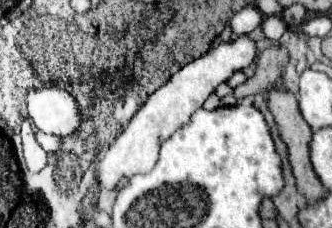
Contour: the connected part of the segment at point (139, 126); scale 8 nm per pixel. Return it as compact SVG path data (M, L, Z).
M240 35L228 43L210 47L202 57L180 67L160 89L156 89L148 97L142 109L132 117L128 127L122 131L122 135L114 141L114 145L102 157L98 165L100 187L112 191L122 181L130 179L130 175L150 171L154 163L158 161L162 143L170 139L180 127L190 123L192 113L202 107L202 103L220 83L226 83L236 71L246 69L254 61L256 61L256 41L250 39L250 35Z

